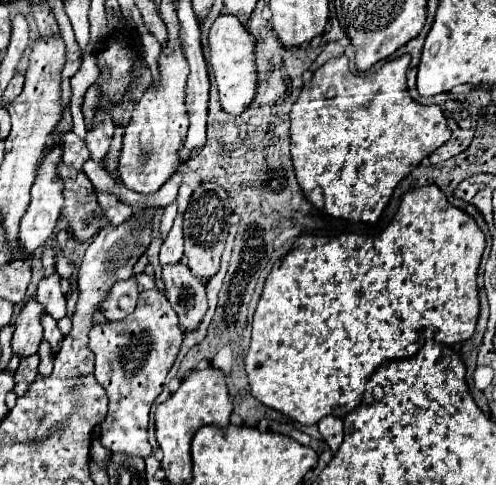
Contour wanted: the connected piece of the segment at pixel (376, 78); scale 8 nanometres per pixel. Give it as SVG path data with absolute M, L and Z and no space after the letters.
M341 55L321 65L313 73L311 81L303 85L299 99L293 103L289 117L295 175L305 197L327 215L349 221L377 223L397 183L451 137L447 117L439 105L419 105L411 99L405 81L409 63L411 55L401 55L387 61L379 71L359 77L349 71L347 57Z

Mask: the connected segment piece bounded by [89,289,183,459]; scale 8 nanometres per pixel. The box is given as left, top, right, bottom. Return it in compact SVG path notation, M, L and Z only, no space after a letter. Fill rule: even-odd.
M143 291L137 307L121 321L95 323L89 337L89 349L95 353L95 379L105 387L109 397L109 411L101 423L101 443L113 453L149 457L151 445L147 441L149 409L155 397L163 391L165 375L171 369L183 331L179 327L171 303L161 291Z

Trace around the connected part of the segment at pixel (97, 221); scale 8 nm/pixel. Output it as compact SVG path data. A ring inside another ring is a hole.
M59 163L59 175L65 181L65 207L61 217L69 223L71 233L79 241L91 239L97 229L103 227L103 215L97 203L97 193L93 183L83 171Z

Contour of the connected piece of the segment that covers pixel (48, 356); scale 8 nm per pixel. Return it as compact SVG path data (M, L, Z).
M44 339L39 345L38 354L40 357L40 364L38 372L40 375L49 375L53 369L53 353L50 345Z

